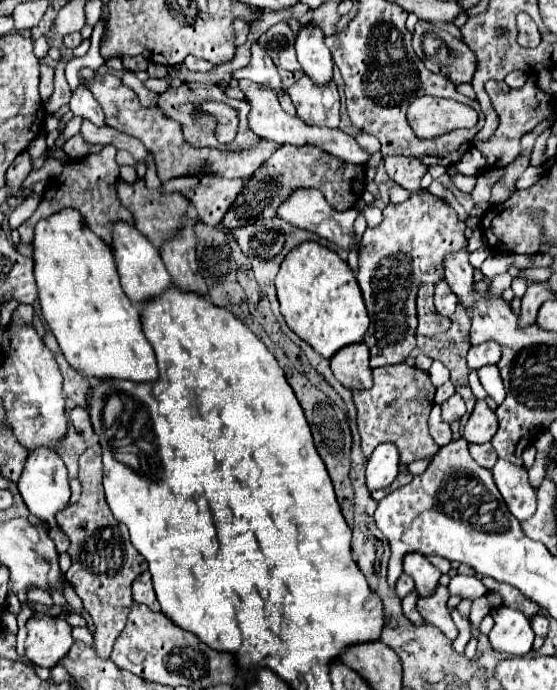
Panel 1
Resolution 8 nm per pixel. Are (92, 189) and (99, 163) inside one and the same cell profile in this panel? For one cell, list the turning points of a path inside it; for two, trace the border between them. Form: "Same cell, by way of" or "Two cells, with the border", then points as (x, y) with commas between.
Same cell, by way of (92, 186)

